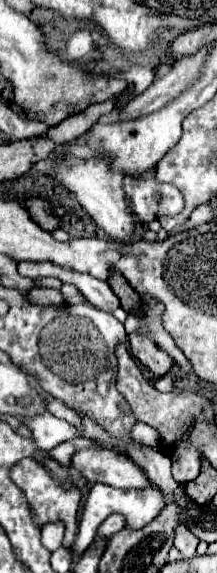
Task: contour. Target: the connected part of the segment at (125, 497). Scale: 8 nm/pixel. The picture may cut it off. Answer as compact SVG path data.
M95 484L89 492L89 500L85 504L85 512L82 513L79 531L72 550L75 554L81 555L93 542L99 524L109 516L109 514L123 514L127 518L127 526L129 528L141 528L145 524L149 524L151 520L157 518L157 514L163 510L165 500L161 498L161 492L151 486L149 490L121 490L121 488L113 488L113 486L105 486L105 484Z

